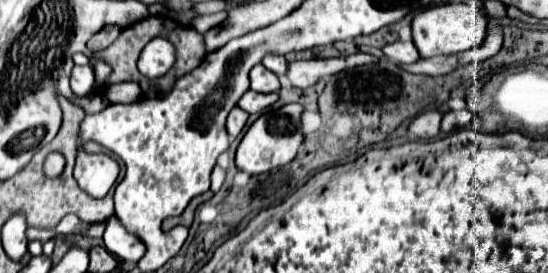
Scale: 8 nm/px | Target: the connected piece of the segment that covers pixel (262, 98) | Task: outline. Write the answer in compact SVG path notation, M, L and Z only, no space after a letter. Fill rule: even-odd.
M247 91L241 99L239 99L239 107L245 109L247 113L259 113L265 107L273 105L279 99L279 93L255 93L255 91Z

